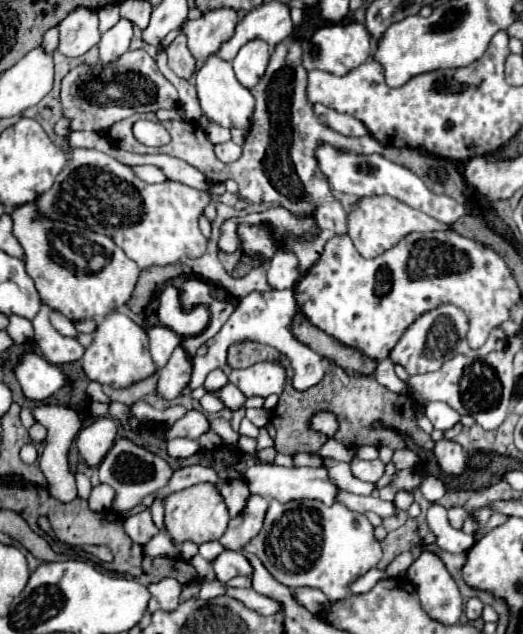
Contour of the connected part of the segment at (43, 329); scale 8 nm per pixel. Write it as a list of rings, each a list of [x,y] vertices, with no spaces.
[[[42,304],[40,312],[32,320],[34,326],[34,342],[40,346],[44,358],[56,366],[76,362],[84,354],[84,346],[76,338],[66,338],[58,334],[48,320],[50,308]]]

